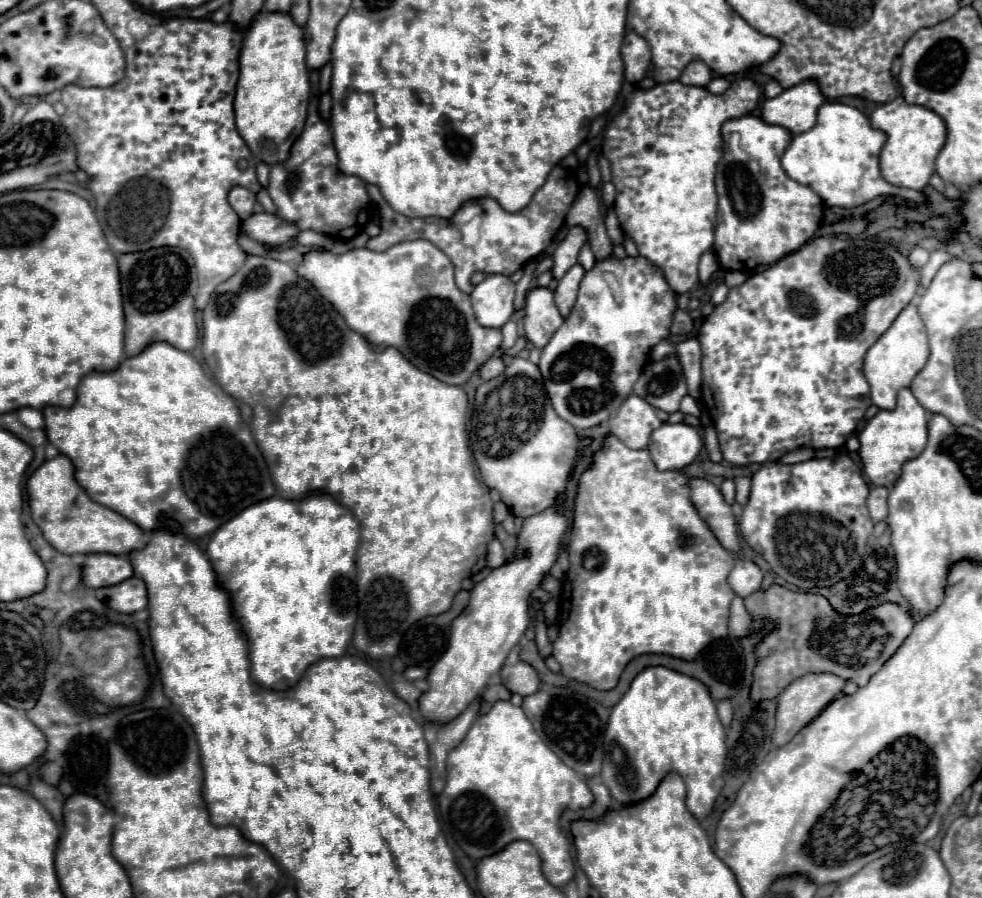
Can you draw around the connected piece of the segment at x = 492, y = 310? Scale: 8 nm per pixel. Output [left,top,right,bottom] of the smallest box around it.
[469,274,515,328]

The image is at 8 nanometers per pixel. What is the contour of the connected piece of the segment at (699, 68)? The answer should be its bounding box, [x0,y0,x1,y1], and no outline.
[681,62,711,86]

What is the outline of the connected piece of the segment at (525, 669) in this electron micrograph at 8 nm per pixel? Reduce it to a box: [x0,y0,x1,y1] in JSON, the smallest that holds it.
[501,662,541,696]

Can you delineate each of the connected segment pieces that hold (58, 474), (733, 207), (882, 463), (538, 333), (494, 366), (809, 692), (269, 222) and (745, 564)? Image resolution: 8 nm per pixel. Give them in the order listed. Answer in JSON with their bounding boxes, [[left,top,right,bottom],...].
[[27,454,147,556],[715,116,823,270],[859,388,927,488],[525,288,563,348],[479,356,505,380],[773,672,845,746],[241,212,299,246],[727,560,763,598]]

